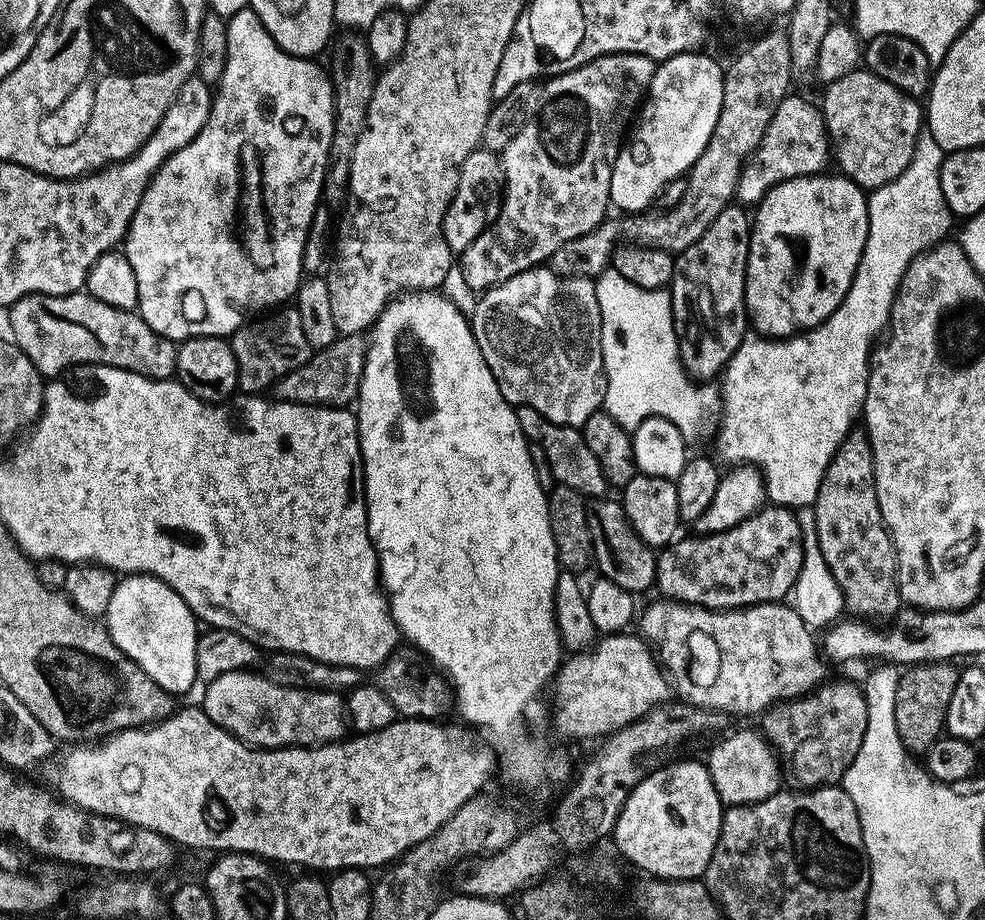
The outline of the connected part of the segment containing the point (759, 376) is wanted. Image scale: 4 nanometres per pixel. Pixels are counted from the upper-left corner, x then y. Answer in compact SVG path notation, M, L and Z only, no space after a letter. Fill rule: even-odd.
M922 130L918 134L918 142L914 146L914 158L910 158L910 166L906 166L906 170L902 170L902 174L898 174L898 178L894 178L894 182L886 182L886 186L873 188L867 193L868 237L866 238L866 246L862 250L862 258L858 262L858 270L854 274L850 290L846 294L846 298L842 298L838 310L834 310L834 314L830 314L830 318L826 318L816 328L809 328L787 338L765 338L759 334L749 334L745 336L743 342L738 346L736 353L728 360L728 366L722 373L722 381L724 380L724 388L722 387L722 415L718 420L720 452L726 459L733 460L731 462L733 465L750 464L759 468L764 474L764 491L767 499L773 505L783 506L793 510L815 505L816 499L818 498L818 490L822 486L822 478L826 474L826 470L830 466L830 462L838 446L853 429L855 424L852 423L855 420L857 423L858 417L861 415L864 407L864 399L866 398L866 390L868 389L870 349L877 343L876 335L879 332L881 335L887 329L892 319L892 303L896 300L896 292L900 289L902 278L912 264L912 261L920 253L927 252L929 248L935 248L937 244L941 243L947 237L944 235L951 230L952 223L954 223L953 214L946 206L946 198L942 194L942 182L940 181L940 171L942 170L942 162L944 161L945 155L944 148L938 146L938 142L934 142L934 138L930 133Z

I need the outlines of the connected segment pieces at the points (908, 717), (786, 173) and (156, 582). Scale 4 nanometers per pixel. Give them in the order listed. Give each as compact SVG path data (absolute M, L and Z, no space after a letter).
M933 662L909 667L901 675L894 698L894 718L898 738L909 754L927 753L932 743L941 739L945 731L944 715L948 713L958 675L957 669L954 670L952 667L953 665L948 662Z
M789 94L774 110L770 126L755 152L748 158L748 163L740 171L740 180L736 183L735 199L741 205L759 205L764 195L783 180L793 180L799 176L814 176L825 171L829 160L830 139L828 129L824 127L824 113L808 100Z
M125 575L117 583L108 603L106 627L118 650L132 659L153 682L162 686L162 690L169 694L188 692L192 684L197 683L198 621L184 599L157 576Z

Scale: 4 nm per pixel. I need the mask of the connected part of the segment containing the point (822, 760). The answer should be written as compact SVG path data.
M844 680L825 682L815 690L799 696L794 700L785 700L773 704L767 712L759 717L762 735L773 749L778 750L778 760L782 765L783 775L795 789L811 790L818 787L833 787L843 781L848 764L854 762L858 754L858 746L862 746L862 738L866 734L868 711L866 698L861 685L847 684Z

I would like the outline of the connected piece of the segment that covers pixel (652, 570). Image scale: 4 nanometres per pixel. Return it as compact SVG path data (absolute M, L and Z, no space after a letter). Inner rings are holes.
M592 498L587 501L586 522L590 522L590 534L595 547L592 549L592 558L595 571L600 571L599 575L605 580L614 582L614 586L622 586L622 590L633 594L641 594L656 583L656 557L657 553L634 534L630 522L626 518L626 510L619 499L608 500L609 498Z

